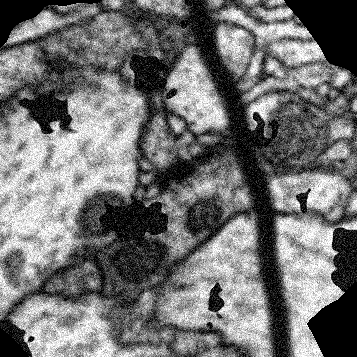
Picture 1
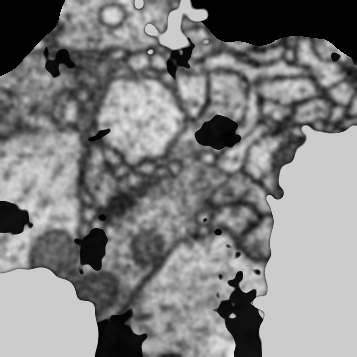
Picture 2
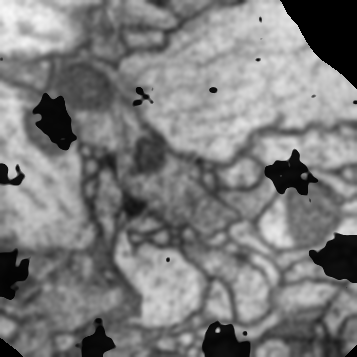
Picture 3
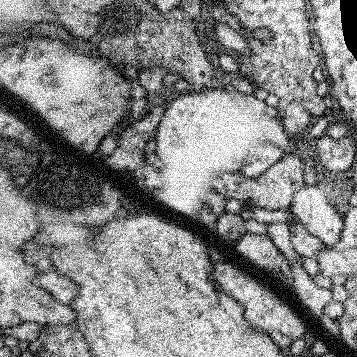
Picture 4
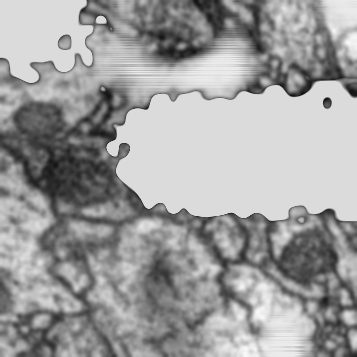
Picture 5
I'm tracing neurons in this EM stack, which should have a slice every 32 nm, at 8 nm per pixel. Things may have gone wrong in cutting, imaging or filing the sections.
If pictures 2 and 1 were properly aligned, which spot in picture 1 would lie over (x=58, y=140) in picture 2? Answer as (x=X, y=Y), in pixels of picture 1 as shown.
(x=120, y=102)

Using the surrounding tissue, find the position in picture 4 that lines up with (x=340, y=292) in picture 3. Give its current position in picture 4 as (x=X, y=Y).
(x=345, y=245)

